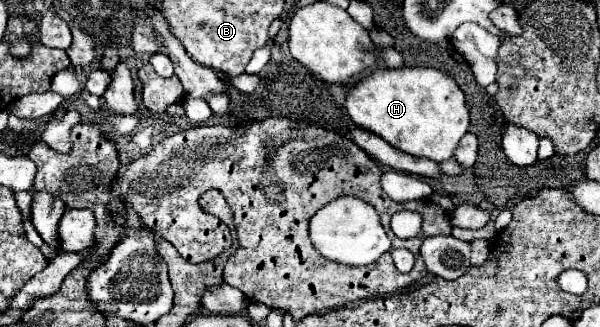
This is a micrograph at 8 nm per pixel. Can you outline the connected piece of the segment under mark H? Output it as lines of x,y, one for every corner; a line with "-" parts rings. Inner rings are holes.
432,67
380,69
374,75
360,81
348,93
346,111
360,129
366,129
382,137
386,143
408,155
426,157
436,163
454,157
464,167
472,167
476,161
478,139
474,133
466,133
470,117
464,103
464,93
452,77
448,77
438,69

